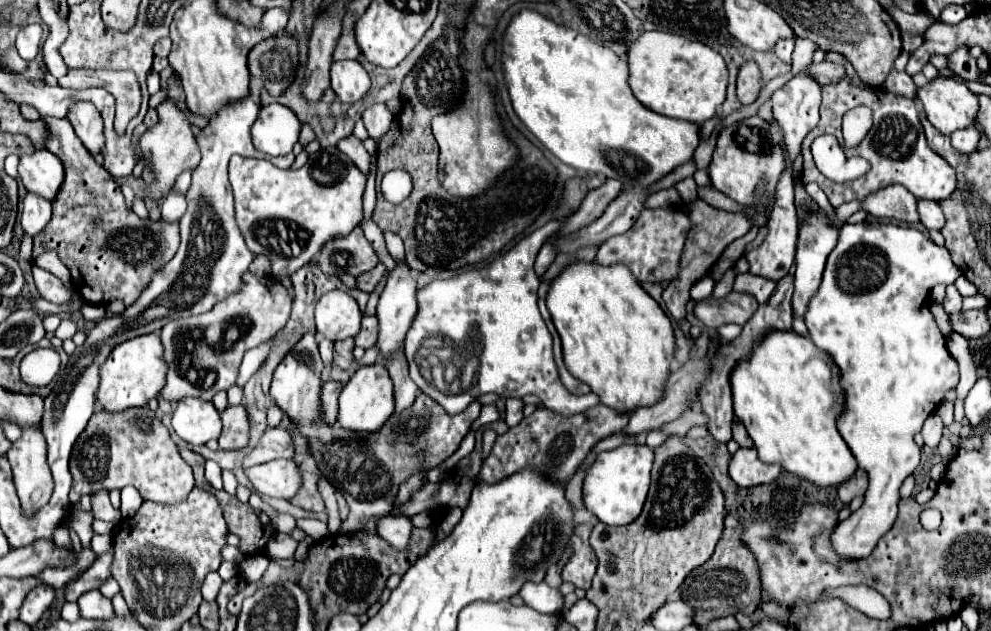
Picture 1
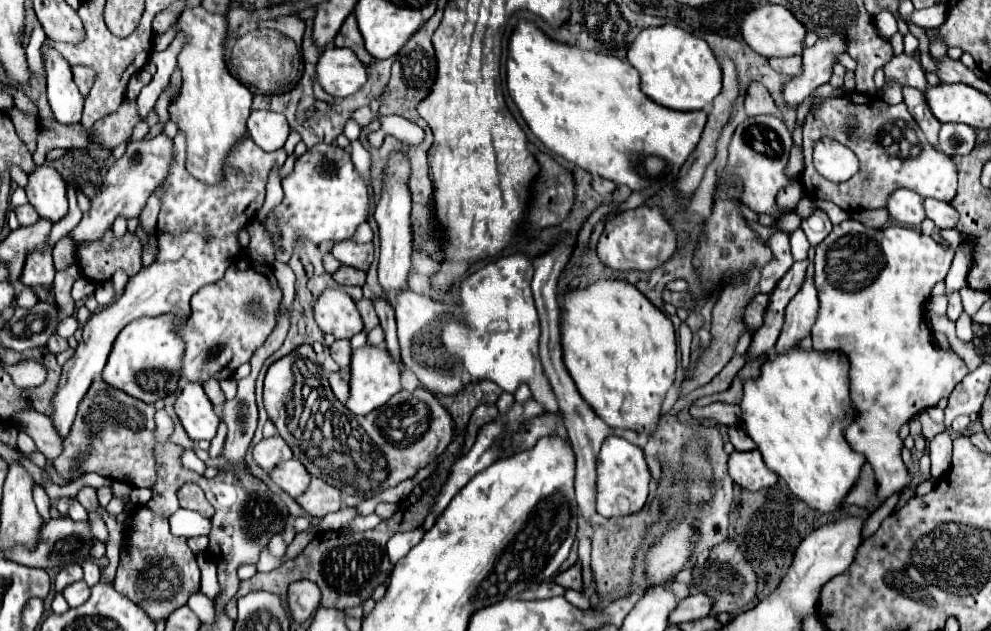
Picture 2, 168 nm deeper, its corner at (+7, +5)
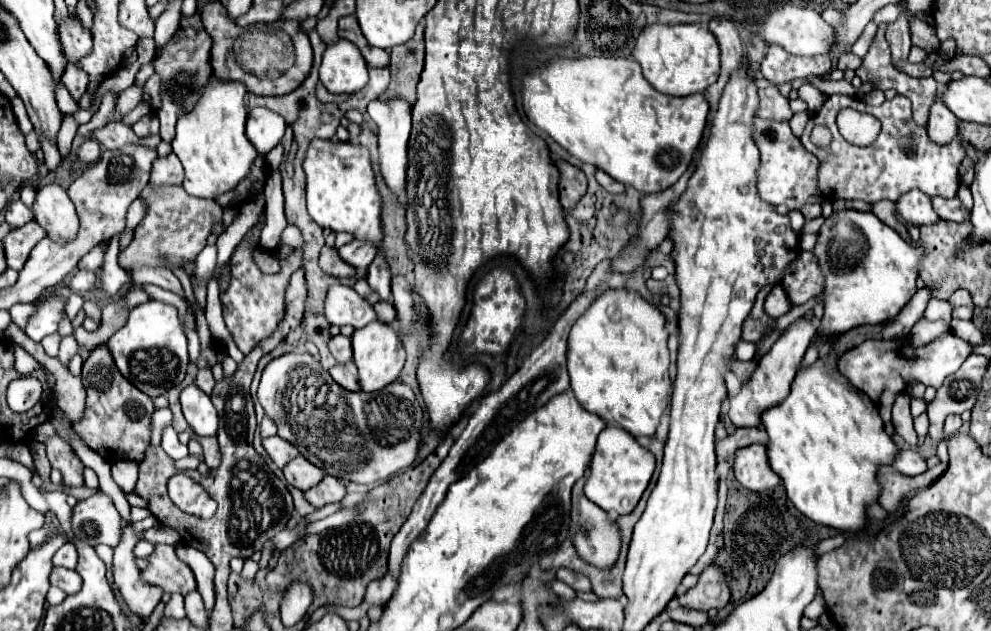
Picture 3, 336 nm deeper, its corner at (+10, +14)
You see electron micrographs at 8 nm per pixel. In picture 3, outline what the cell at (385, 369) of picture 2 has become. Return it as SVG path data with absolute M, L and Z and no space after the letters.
M371 321L363 329L355 329L351 341L353 341L353 361L359 369L361 391L365 391L365 393L379 391L399 377L403 363L405 363L405 349L397 339L395 329L391 329L389 325L383 325L379 321Z

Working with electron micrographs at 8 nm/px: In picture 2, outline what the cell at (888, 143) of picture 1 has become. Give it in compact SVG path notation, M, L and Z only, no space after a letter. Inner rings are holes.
M852 92L852 98L850 96L816 98L812 108L810 108L810 114L806 116L806 122L804 122L804 160L806 160L806 166L804 166L804 172L800 174L800 180L802 180L802 186L804 186L806 194L814 200L830 200L846 212L848 210L886 208L886 202L888 202L890 194L898 188L914 190L924 198L936 198L936 200L942 200L942 202L952 202L952 198L956 196L956 166L954 166L952 158L938 152L934 146L928 144L920 126L910 116L910 112L906 110L904 104L890 106L878 96L864 96L860 92ZM848 120L854 120L854 130L852 132L848 130ZM824 136L842 142L844 146L848 146L858 156L860 170L850 180L836 184L836 182L830 182L826 178L822 178L816 172L816 168L812 164L812 150L814 150L814 142L818 142Z

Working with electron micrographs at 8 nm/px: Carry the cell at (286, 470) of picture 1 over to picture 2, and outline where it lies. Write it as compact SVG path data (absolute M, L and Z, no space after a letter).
M292 458L292 460L282 462L278 468L274 468L270 472L270 478L282 490L286 490L292 498L298 498L308 488L308 482L312 476L308 474L308 470L304 470L304 466L300 466L300 462L296 458Z

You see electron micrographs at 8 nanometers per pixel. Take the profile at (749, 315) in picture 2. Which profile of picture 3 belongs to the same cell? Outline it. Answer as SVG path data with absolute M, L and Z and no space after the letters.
M775 285L771 293L765 297L765 313L777 319L787 311L789 311L789 301L785 301L785 291L781 289L781 285Z

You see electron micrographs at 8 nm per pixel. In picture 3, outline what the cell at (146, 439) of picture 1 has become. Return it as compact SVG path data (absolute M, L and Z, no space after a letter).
M97 347L89 359L83 363L81 373L83 385L87 389L87 405L83 417L73 423L73 431L79 439L99 453L107 463L113 461L135 461L141 463L145 449L149 445L149 423L153 415L153 399L137 391L113 365L107 347Z

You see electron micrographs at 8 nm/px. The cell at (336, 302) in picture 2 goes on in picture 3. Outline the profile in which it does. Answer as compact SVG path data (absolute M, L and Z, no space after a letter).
M337 283L327 291L325 317L331 325L353 325L355 329L359 329L375 319L375 311L363 297L355 293L355 289Z

